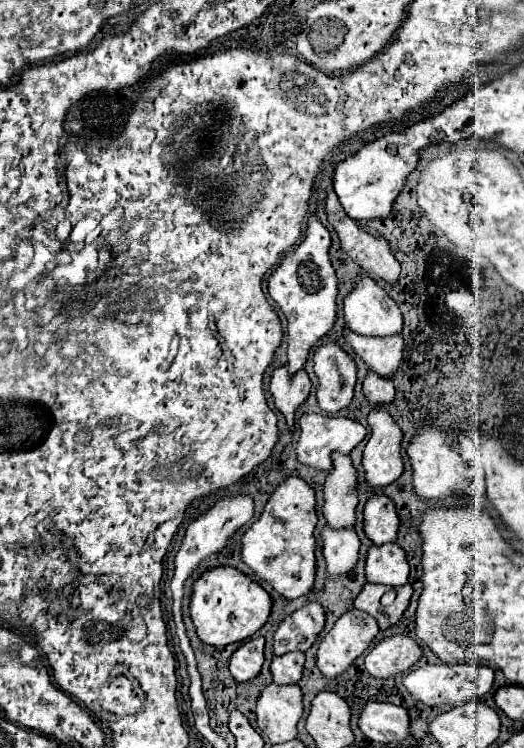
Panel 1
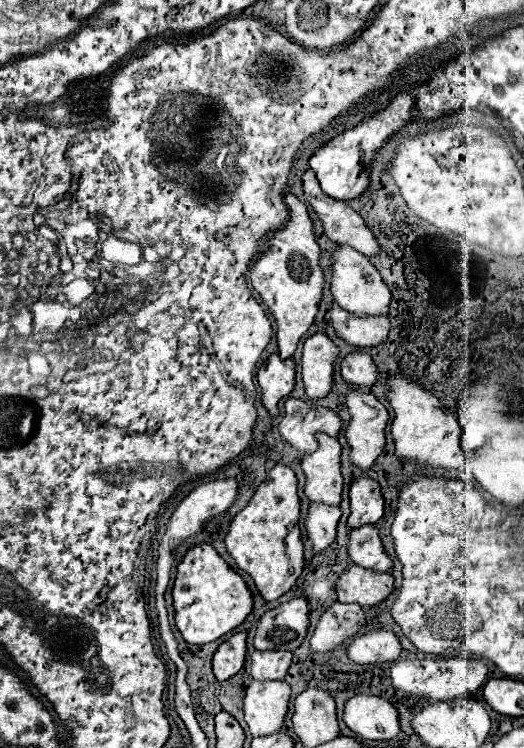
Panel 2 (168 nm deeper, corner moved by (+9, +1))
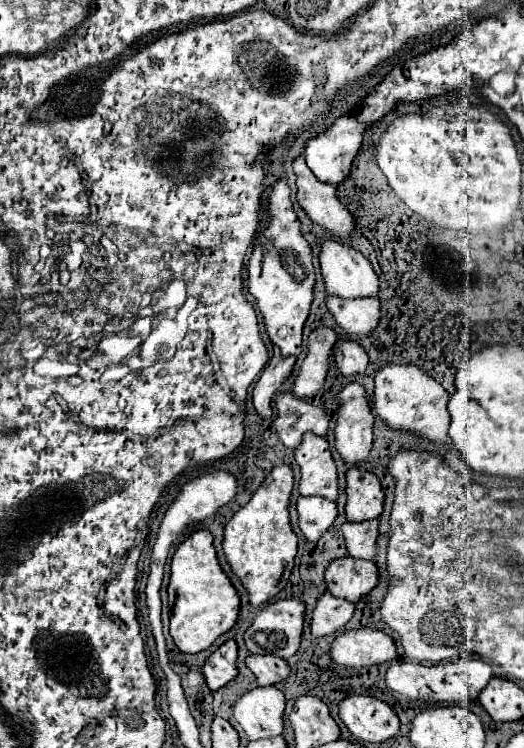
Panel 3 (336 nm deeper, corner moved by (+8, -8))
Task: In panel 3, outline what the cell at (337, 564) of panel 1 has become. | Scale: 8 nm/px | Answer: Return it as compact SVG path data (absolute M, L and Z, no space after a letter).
M299 497L299 529L309 543L315 543L335 521L337 505L323 497Z

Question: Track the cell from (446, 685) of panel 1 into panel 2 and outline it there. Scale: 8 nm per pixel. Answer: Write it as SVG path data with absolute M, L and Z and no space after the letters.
M420 658L398 660L390 666L392 686L428 700L452 700L476 692L488 678L488 666L478 658Z

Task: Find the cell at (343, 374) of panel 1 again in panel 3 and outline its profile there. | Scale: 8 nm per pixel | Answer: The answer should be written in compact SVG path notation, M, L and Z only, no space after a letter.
M319 327L309 335L307 357L293 383L293 393L297 397L309 399L309 397L315 397L323 389L327 367L329 367L329 355L335 343L337 343L337 335L329 327Z

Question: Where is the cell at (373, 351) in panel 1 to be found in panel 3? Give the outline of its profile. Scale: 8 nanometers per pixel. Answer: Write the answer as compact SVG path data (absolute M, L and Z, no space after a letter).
M327 297L327 309L335 317L337 325L353 337L365 337L373 333L381 321L379 299Z

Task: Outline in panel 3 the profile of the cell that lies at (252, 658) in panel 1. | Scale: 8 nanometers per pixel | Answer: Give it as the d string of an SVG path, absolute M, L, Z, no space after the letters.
M233 639L225 641L203 665L203 675L207 679L207 685L211 691L221 689L229 681L233 681L239 675L237 669L237 643Z

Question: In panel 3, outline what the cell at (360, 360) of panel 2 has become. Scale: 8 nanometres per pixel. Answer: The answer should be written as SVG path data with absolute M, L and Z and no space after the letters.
M339 339L335 343L335 363L345 377L357 377L363 375L369 363L367 353L353 341Z

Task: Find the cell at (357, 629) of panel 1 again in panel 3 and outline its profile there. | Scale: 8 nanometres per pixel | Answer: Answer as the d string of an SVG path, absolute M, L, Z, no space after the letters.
M321 595L317 601L317 607L313 611L313 621L311 621L311 633L315 639L329 637L343 629L349 619L355 613L355 605L343 599L337 599L333 595Z

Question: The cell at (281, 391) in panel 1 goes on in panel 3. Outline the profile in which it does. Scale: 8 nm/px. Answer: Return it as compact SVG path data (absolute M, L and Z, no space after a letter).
M273 349L273 357L269 359L265 371L261 373L255 389L253 389L253 405L255 411L263 417L269 419L271 417L271 403L275 399L275 395L281 391L281 385L287 381L287 377L291 375L295 365L295 357L281 357L279 349Z

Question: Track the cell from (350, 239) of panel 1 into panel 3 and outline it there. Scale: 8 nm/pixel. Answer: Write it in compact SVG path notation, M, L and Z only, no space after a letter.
M299 157L293 161L293 171L297 175L297 201L305 213L325 231L339 239L349 239L355 229L355 219L345 211L345 205L337 199L335 187L321 183L311 169L305 165L305 159Z

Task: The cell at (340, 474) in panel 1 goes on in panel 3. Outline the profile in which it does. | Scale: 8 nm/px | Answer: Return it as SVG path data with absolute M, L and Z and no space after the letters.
M305 433L301 447L295 451L295 461L301 467L299 493L303 497L317 495L337 501L337 467L333 463L327 439Z

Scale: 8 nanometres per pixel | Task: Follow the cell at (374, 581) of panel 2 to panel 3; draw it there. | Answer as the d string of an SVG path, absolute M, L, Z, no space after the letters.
M337 559L325 571L327 591L339 599L359 603L379 583L379 569L373 561L363 559Z

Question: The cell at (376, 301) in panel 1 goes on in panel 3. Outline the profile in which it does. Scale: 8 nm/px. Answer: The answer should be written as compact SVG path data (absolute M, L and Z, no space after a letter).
M323 239L321 241L321 273L325 279L327 295L333 297L345 297L345 299L357 299L357 297L379 297L379 277L375 275L371 263L353 247L343 245L339 241Z

